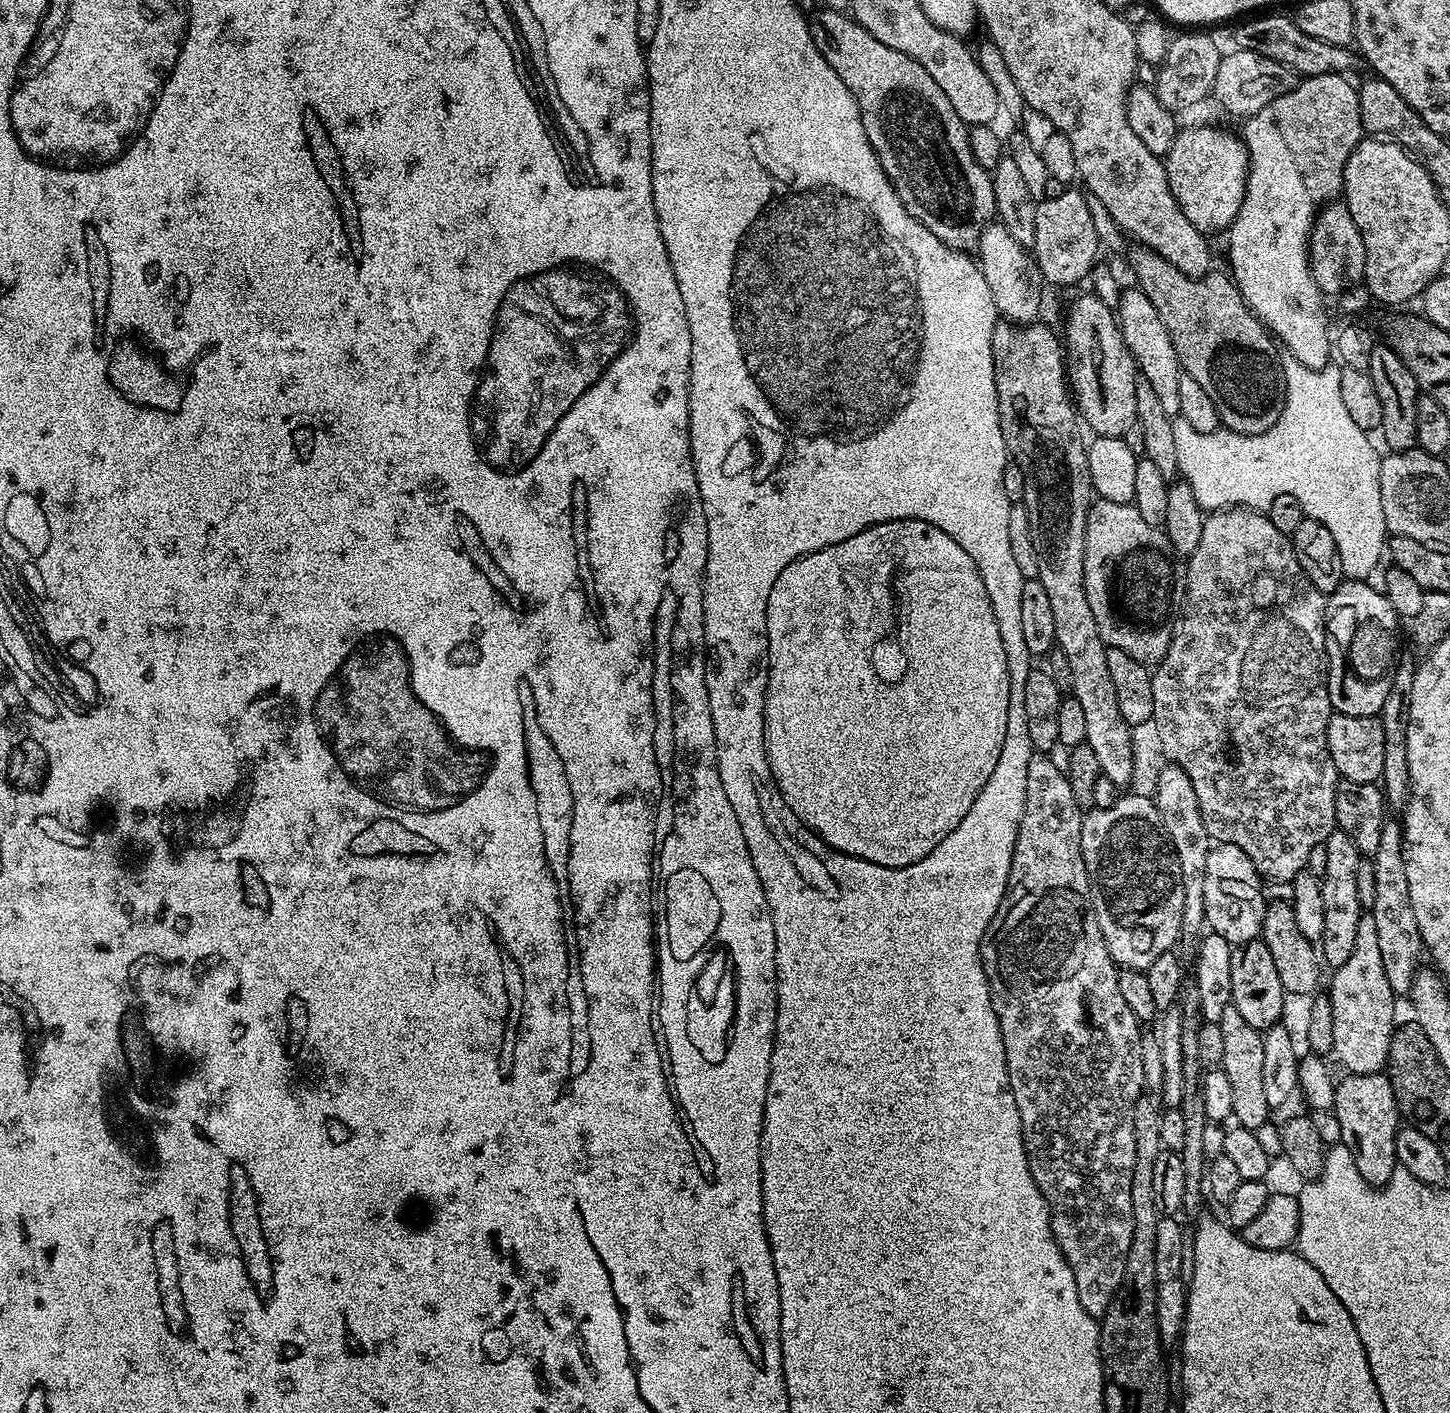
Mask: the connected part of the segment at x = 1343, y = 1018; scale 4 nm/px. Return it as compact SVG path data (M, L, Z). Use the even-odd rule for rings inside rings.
M1370 914L1361 915L1358 938L1354 941L1354 954L1341 968L1331 973L1332 985L1326 995L1334 1014L1334 1046L1332 1052L1340 1059L1345 1073L1374 1074L1384 1072L1392 1034L1398 1027L1396 1020L1397 993L1392 991L1382 967L1382 953L1378 950L1378 930Z

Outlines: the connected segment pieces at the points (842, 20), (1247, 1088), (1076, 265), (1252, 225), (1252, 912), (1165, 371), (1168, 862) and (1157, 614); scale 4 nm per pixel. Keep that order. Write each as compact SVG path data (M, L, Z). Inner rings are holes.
M825 7L819 11L808 16L808 29L814 38L814 46L818 46L822 58L834 66L834 74L846 82L850 94L854 94L866 138L876 151L882 170L891 180L897 198L915 220L922 222L930 234L946 242L946 246L971 253L979 245L980 233L993 223L996 203L989 169L978 166L978 158L974 158L974 150L970 150L969 125L958 118L954 106L950 106L950 98L942 94L938 82L926 74L919 60L878 42L878 38L857 24L851 15Z
M1232 1003L1226 1006L1226 1010L1222 1010L1219 1026L1222 1030L1222 1039L1226 1041L1226 1051L1222 1054L1222 1067L1230 1082L1232 1097L1234 1097L1232 1115L1235 1123L1241 1128L1253 1130L1261 1128L1270 1120L1270 1116L1268 1116L1270 1109L1262 1083L1262 1042L1264 1037L1261 1029L1250 1026L1250 1022L1245 1022L1242 1014L1238 1014L1238 1010Z
M1065 190L1059 198L1041 199L1037 203L1034 214L1034 246L1030 251L1049 285L1076 284L1084 279L1087 281L1097 267L1096 255L1101 254L1102 247L1095 234L1093 219L1090 218L1087 195L1080 192Z
M1318 74L1301 79L1295 88L1284 93L1282 96L1276 96L1258 114L1247 117L1243 121L1244 132L1242 139L1244 149L1248 152L1248 191L1244 193L1244 201L1234 218L1234 222L1226 229L1228 236L1228 264L1230 275L1237 290L1242 294L1242 298L1248 304L1248 308L1264 324L1264 327L1272 333L1273 337L1281 345L1289 348L1291 359L1302 362L1302 366L1311 368L1329 367L1328 352L1330 356L1330 332L1328 336L1328 316L1324 313L1325 293L1320 291L1318 282L1314 282L1312 270L1308 267L1308 237L1312 234L1312 223L1316 220L1316 214L1326 204L1331 204L1343 193L1344 190L1344 171L1346 162L1350 154L1360 145L1362 139L1362 129L1360 127L1360 111L1358 110L1358 91L1344 76L1335 76L1334 74ZM1259 300L1264 300L1264 308L1259 304Z
M1217 843L1206 858L1206 890L1204 891L1204 919L1213 932L1222 934L1232 945L1245 944L1257 939L1262 930L1266 907L1264 892L1260 889L1262 877L1254 862L1246 858L1238 846Z
M1139 286L1125 288L1121 291L1120 301L1116 303L1114 311L1116 323L1120 325L1120 333L1137 369L1146 374L1147 381L1151 383L1151 388L1166 414L1171 418L1179 416L1178 382L1182 375L1180 359L1174 350L1174 342L1170 342L1170 330L1166 330L1166 322L1162 322L1162 318L1158 318L1158 310L1154 310L1154 302L1146 298Z
M1121 794L1114 806L1085 811L1080 821L1080 841L1090 886L1088 899L1092 901L1110 958L1124 970L1148 969L1158 954L1166 954L1177 947L1184 909L1178 858L1153 797L1148 794Z
M1097 499L1089 507L1086 518L1086 534L1084 535L1084 585L1086 586L1086 602L1090 602L1090 610L1094 613L1094 622L1098 622L1098 634L1104 639L1105 645L1114 650L1123 650L1130 654L1138 662L1149 666L1159 664L1160 659L1170 650L1172 633L1174 631L1174 616L1172 620L1172 595L1178 592L1178 568L1176 572L1178 557L1172 550L1172 543L1168 540L1168 535L1164 533L1163 527L1146 522L1142 514L1138 514L1136 505L1133 503L1123 504L1122 502L1110 502L1109 500Z

